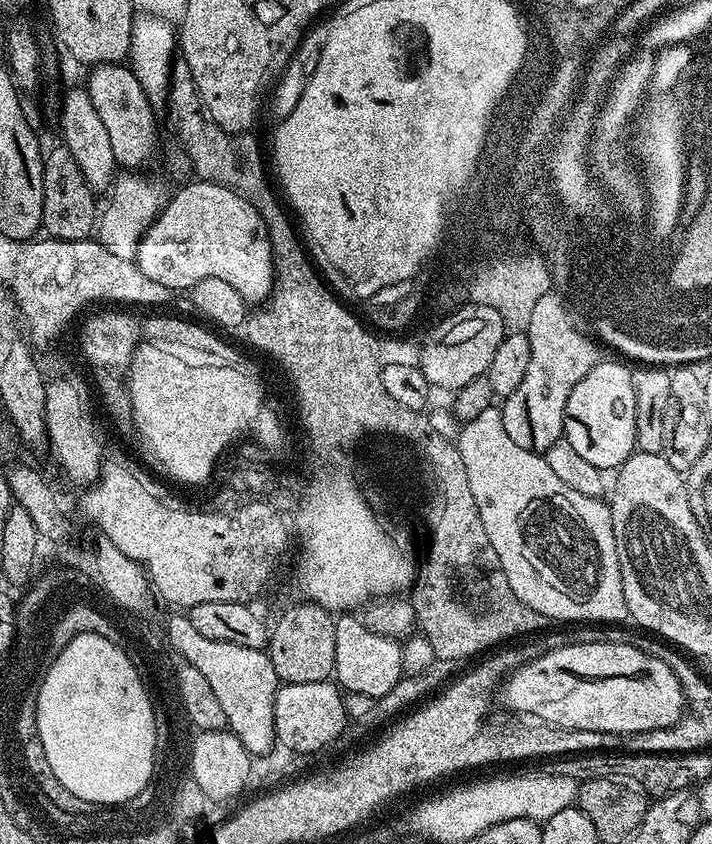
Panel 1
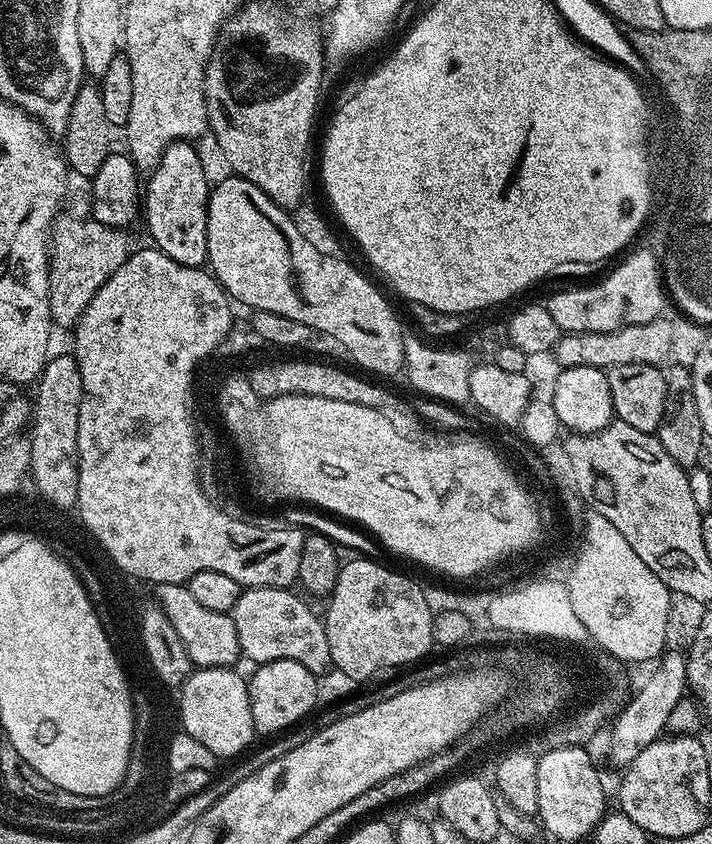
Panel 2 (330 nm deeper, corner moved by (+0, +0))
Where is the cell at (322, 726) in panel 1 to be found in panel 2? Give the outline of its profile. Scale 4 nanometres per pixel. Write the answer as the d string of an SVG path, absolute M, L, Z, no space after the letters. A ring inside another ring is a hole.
M279 660L269 664L259 665L256 673L250 676L250 714L254 718L257 733L264 738L272 738L283 734L293 726L301 723L312 707L317 707L316 679L317 677L306 666L289 660Z

